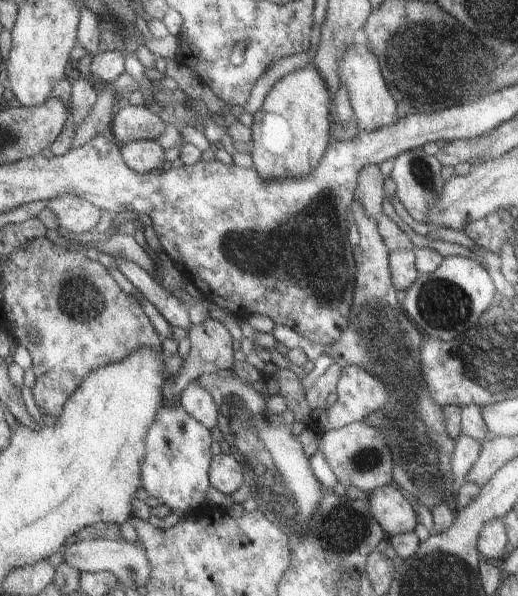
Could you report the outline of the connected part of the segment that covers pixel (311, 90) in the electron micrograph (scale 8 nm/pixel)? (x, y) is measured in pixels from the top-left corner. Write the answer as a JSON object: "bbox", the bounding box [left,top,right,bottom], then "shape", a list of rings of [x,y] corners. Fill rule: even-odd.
{"bbox":[253,61,332,179],"shape":[[[311,61],[274,83],[253,124],[253,168],[268,179],[306,177],[325,157],[332,144],[332,99],[328,84]]]}

